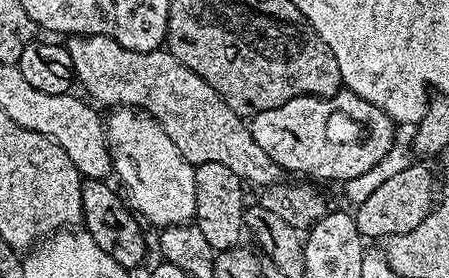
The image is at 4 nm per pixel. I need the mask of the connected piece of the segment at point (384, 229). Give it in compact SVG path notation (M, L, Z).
M409 164L406 169L399 171L399 175L385 180L381 186L375 187L375 191L371 191L371 195L367 195L367 199L363 199L363 203L355 206L353 218L362 238L384 239L391 235L403 235L407 231L419 227L419 223L423 223L423 219L429 214L431 208L429 196L433 193L433 173L425 165L428 164Z

